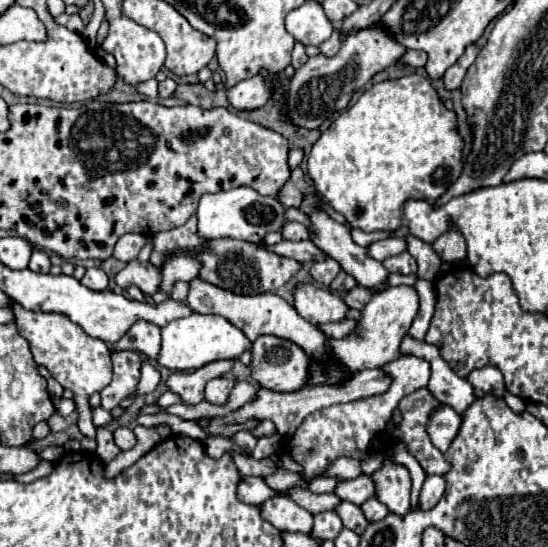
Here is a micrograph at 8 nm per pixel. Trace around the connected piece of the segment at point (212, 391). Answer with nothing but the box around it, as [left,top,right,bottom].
[206,377,236,405]

